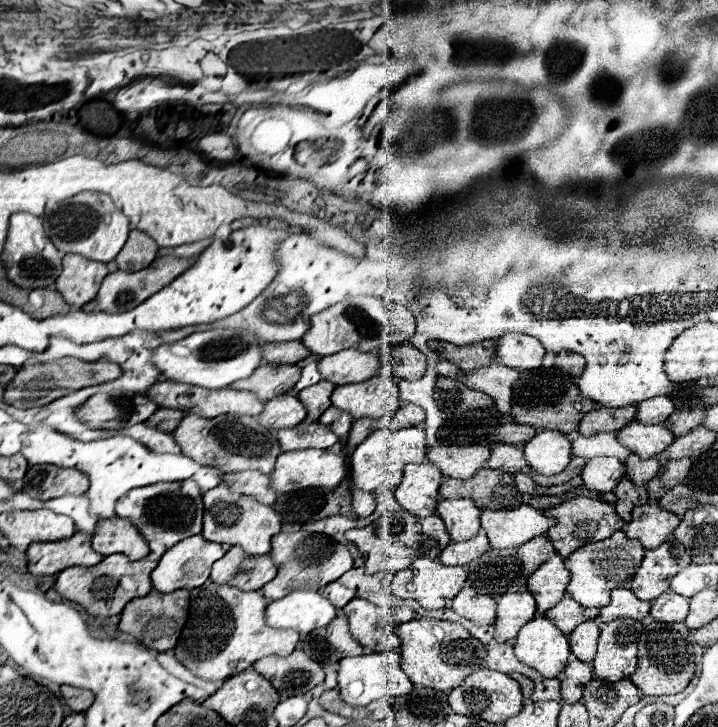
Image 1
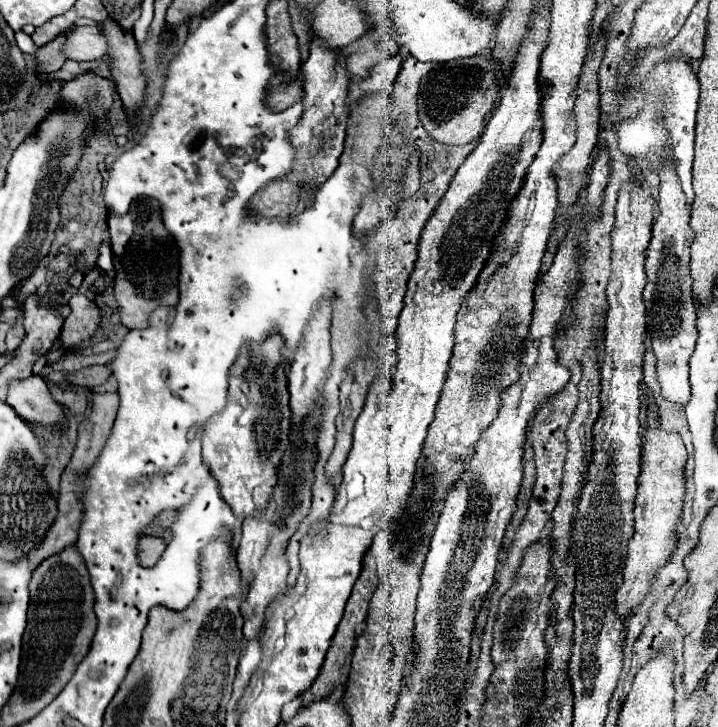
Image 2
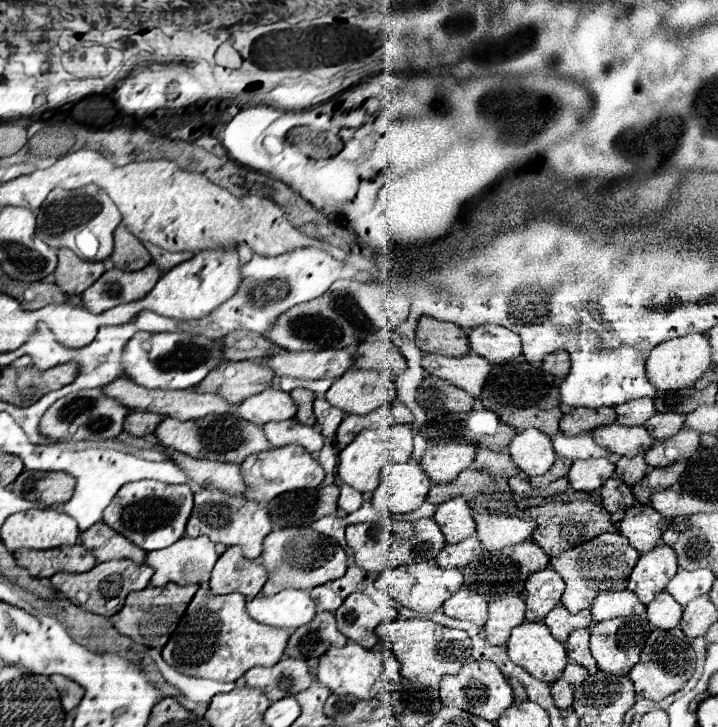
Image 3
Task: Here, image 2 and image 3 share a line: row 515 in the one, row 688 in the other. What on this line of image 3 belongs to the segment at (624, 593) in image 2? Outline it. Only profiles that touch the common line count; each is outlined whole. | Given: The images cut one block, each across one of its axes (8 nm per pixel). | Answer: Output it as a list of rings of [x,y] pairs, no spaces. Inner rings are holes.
[[[656,628],[648,636],[648,640],[642,648],[642,654],[640,654],[640,662],[630,670],[628,678],[634,682],[634,690],[638,696],[658,702],[684,688],[684,684],[694,674],[694,664],[696,664],[696,654],[690,646],[690,640],[684,636],[682,630]]]

